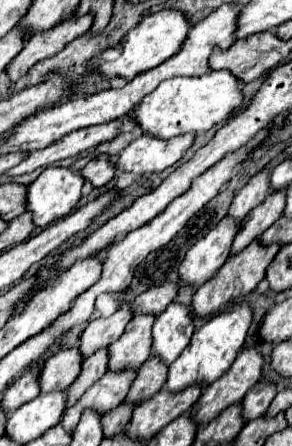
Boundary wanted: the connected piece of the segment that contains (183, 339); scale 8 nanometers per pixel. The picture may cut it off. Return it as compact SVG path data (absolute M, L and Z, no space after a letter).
M171 303L153 323L151 355L171 365L179 353L189 345L193 335L193 315L185 305Z

